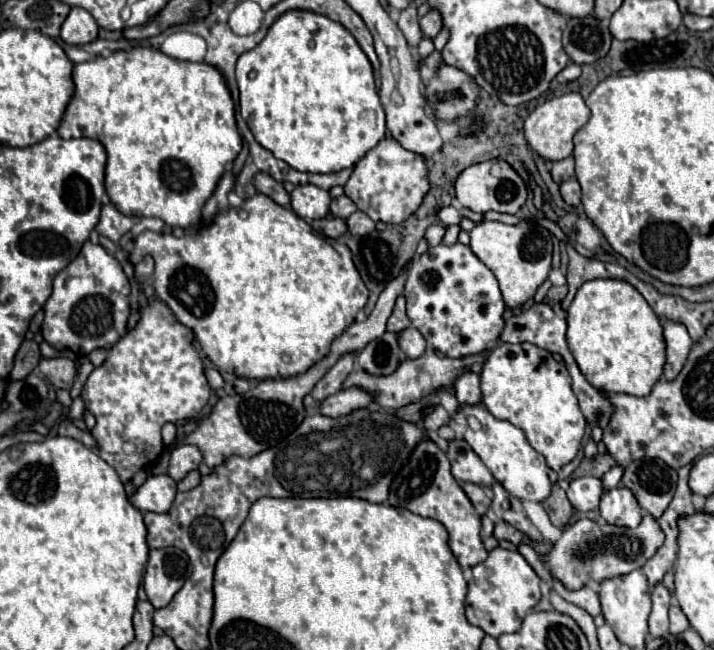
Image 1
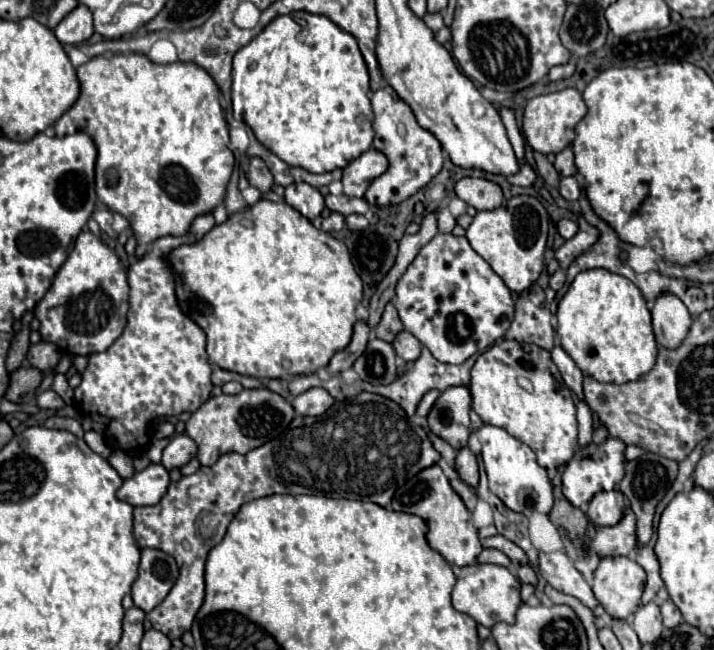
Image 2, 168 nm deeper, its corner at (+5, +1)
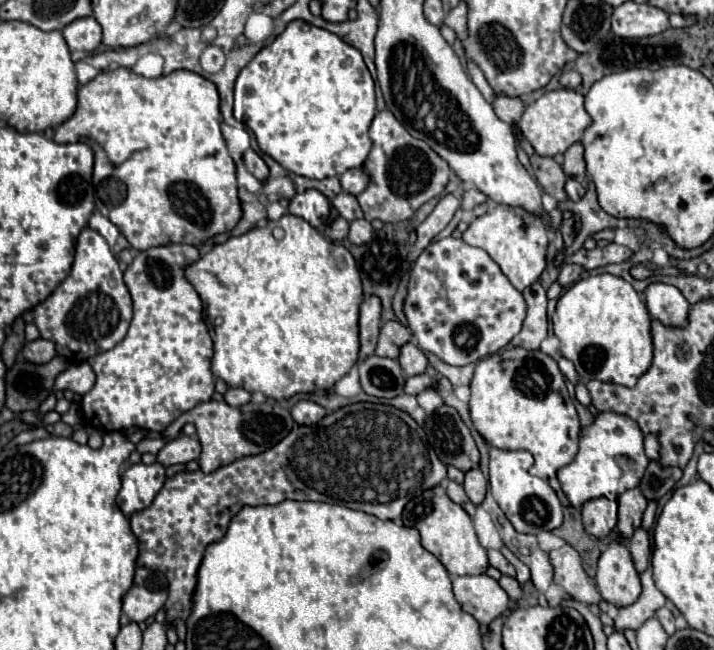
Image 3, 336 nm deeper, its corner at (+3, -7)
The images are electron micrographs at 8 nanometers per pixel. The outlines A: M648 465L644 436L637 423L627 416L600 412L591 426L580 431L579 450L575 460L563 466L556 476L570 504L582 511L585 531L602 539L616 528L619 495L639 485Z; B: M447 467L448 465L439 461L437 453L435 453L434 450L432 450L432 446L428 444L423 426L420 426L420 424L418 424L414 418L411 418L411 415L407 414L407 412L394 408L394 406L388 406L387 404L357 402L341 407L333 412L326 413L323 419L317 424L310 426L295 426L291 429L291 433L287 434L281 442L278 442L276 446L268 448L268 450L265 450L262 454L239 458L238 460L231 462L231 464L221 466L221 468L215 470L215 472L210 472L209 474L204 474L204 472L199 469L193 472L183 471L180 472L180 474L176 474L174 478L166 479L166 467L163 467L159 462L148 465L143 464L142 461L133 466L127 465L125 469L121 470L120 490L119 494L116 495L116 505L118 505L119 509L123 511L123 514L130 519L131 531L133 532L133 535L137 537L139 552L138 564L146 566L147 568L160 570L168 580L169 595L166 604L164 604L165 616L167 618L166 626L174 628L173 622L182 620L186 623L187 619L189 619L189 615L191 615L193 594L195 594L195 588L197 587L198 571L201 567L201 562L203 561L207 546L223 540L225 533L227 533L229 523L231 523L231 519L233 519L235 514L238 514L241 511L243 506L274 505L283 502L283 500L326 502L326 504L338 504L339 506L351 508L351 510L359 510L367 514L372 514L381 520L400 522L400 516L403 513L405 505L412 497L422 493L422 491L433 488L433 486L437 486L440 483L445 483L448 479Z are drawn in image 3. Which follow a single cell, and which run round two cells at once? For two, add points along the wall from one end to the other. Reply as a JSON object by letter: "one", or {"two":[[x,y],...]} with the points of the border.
{"A":{"two":[[616,500],[603,496],[594,497],[589,499],[581,509]]},"B":{"two":[[166,479],[151,503],[143,509],[136,511],[129,518]]}}

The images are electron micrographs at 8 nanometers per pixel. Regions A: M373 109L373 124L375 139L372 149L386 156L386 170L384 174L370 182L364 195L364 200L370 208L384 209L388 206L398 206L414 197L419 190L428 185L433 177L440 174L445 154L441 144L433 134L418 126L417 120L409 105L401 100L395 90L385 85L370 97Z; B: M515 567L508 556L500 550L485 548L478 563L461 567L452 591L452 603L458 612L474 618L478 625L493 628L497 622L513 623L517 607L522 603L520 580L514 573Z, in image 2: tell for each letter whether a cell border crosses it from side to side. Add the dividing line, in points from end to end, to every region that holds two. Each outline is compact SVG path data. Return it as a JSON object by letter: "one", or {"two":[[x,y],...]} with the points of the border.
{"A":"one","B":{"two":[[478,563],[497,563],[512,571]]}}

